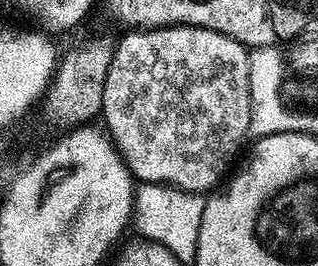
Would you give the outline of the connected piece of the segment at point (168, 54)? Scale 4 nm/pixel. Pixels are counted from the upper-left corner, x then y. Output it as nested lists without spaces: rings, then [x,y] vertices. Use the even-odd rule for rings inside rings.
[[[172,24],[162,27],[141,28],[127,33],[129,34],[125,35],[123,39],[118,39],[113,64],[109,64],[109,76],[105,76],[105,96],[103,97],[101,118],[102,121],[107,121],[106,133],[113,139],[115,147],[123,155],[123,161],[127,163],[132,175],[140,183],[162,183],[179,190],[198,192],[207,192],[218,187],[224,181],[228,171],[236,165],[235,157],[238,156],[243,141],[248,140],[251,133],[248,47],[242,46],[240,42],[225,36],[223,33],[213,32],[212,29],[205,29],[200,26],[176,26]]]

